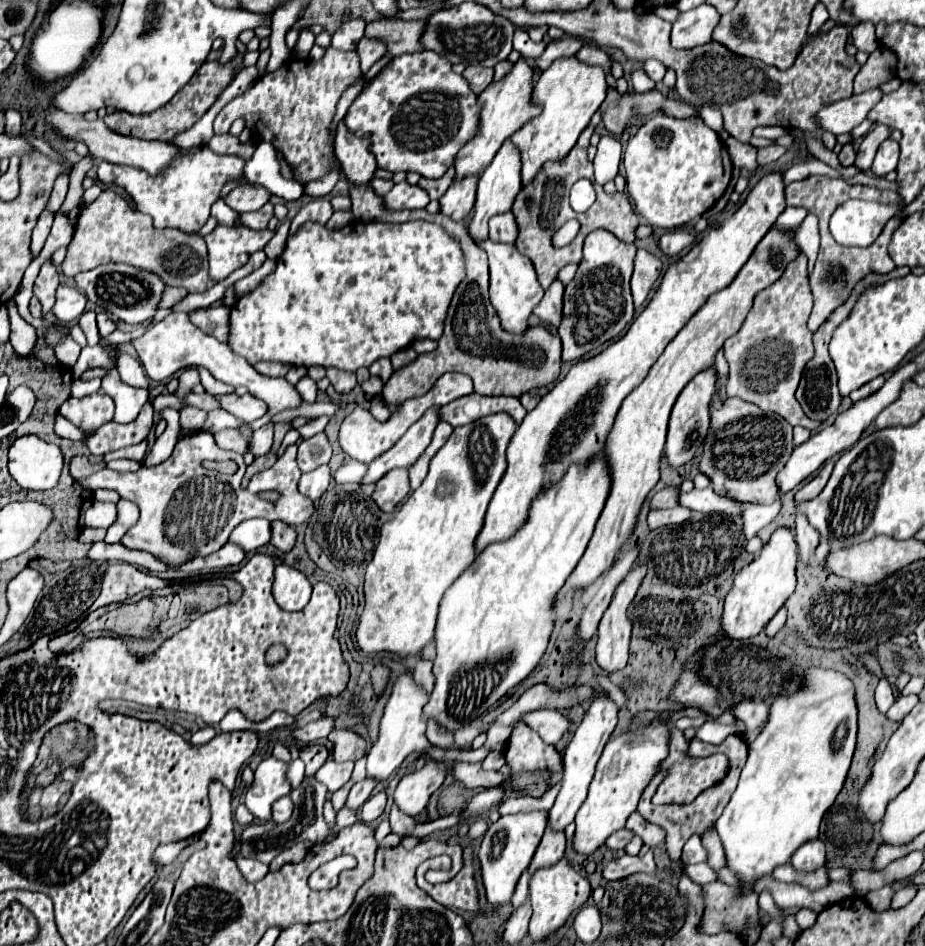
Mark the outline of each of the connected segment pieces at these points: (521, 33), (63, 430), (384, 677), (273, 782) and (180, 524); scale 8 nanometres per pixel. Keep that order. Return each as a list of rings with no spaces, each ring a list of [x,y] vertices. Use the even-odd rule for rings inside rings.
[[[516,29],[513,36],[513,49],[518,49],[524,57],[538,58],[546,48],[545,42],[535,43],[524,29]]]
[[[60,413],[56,415],[56,423],[54,423],[54,433],[58,437],[64,437],[64,439],[72,439],[72,441],[80,441],[84,439],[84,433],[76,427],[72,427],[72,423],[68,423],[68,419],[64,419]]]
[[[376,665],[374,669],[372,669],[372,685],[374,685],[374,691],[376,691],[376,695],[382,695],[382,691],[384,691],[384,687],[386,687],[386,681],[388,681],[388,675],[390,675],[390,671],[384,667],[384,665]]]
[[[268,757],[258,765],[254,773],[254,783],[248,789],[244,803],[256,819],[268,821],[272,817],[270,813],[272,803],[288,793],[290,793],[290,783],[286,779],[286,763]]]
[[[196,433],[186,435],[176,443],[174,453],[160,465],[140,467],[136,472],[117,472],[104,468],[88,479],[79,480],[83,489],[95,491],[99,488],[116,489],[122,499],[130,499],[140,507],[138,523],[122,537],[122,543],[128,549],[144,549],[154,553],[156,557],[166,559],[168,563],[182,563],[194,555],[208,555],[220,549],[230,531],[242,523],[244,519],[264,517],[268,521],[280,519],[288,525],[302,525],[314,513],[314,503],[298,493],[300,469],[296,462],[297,445],[286,447],[286,451],[278,458],[274,467],[256,473],[250,479],[246,489],[240,487],[240,479],[246,475],[246,463],[240,453],[224,451],[216,445],[214,435]],[[202,461],[236,461],[238,471],[234,475],[222,475],[218,471],[210,471],[202,467]],[[265,491],[277,491],[282,497],[276,503],[258,496]]]

